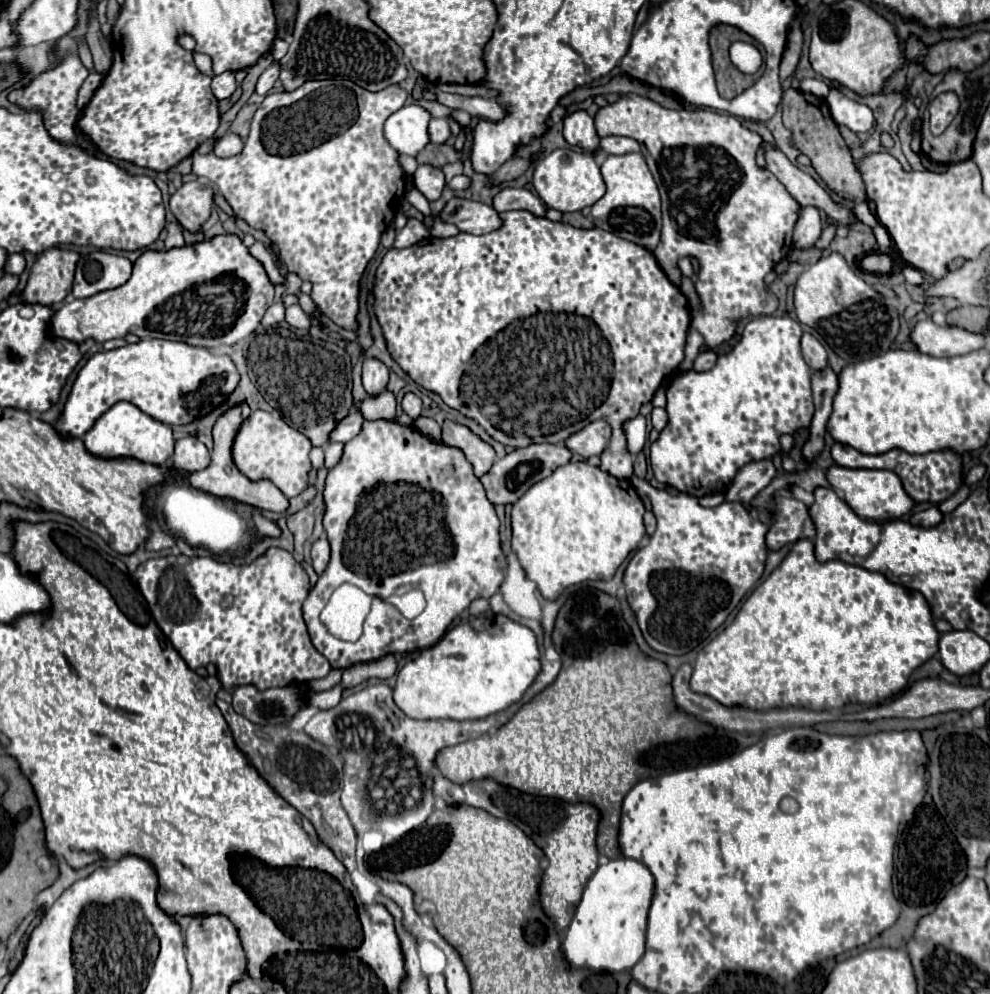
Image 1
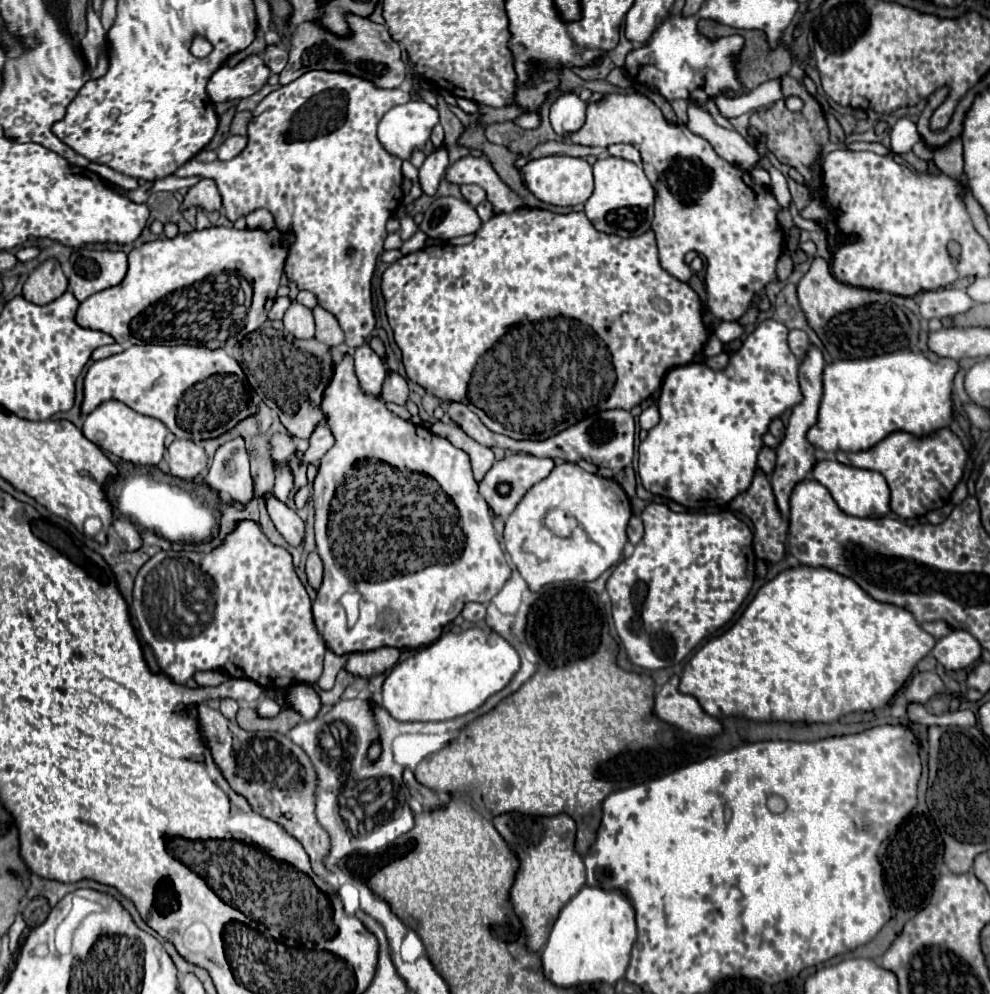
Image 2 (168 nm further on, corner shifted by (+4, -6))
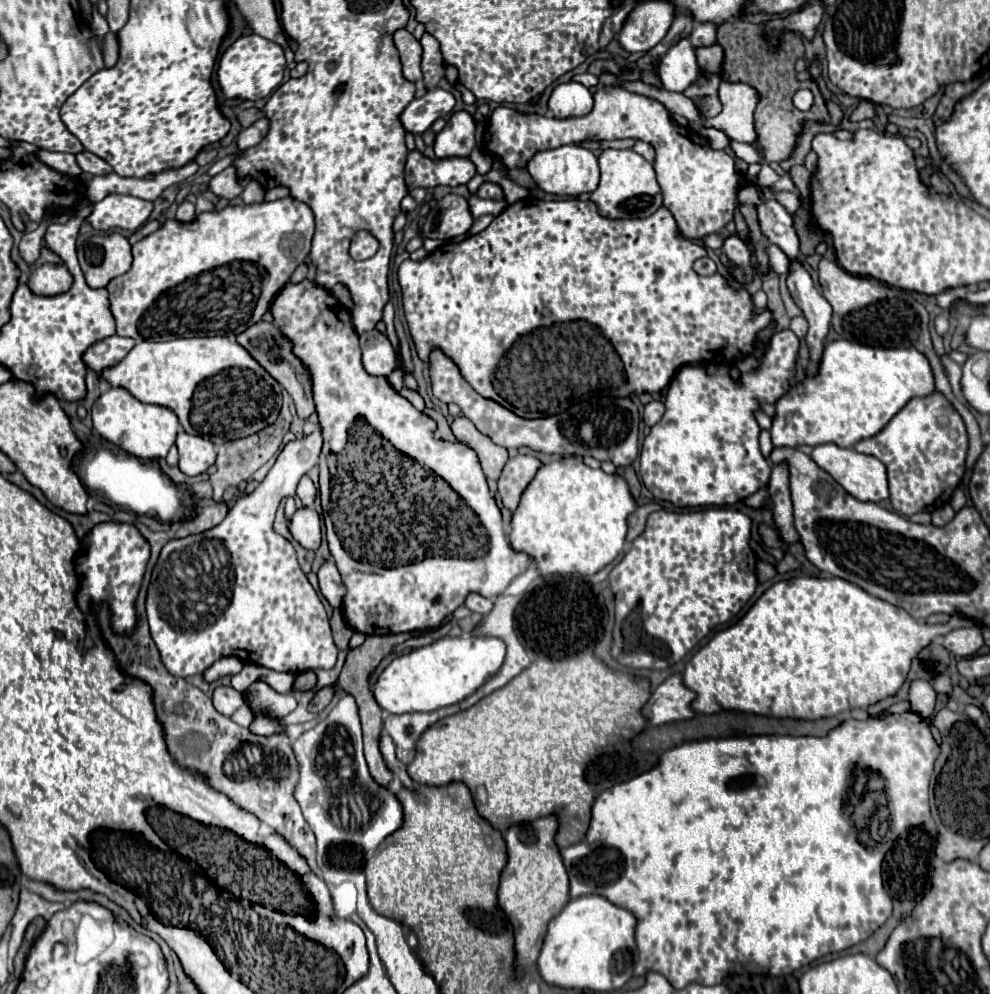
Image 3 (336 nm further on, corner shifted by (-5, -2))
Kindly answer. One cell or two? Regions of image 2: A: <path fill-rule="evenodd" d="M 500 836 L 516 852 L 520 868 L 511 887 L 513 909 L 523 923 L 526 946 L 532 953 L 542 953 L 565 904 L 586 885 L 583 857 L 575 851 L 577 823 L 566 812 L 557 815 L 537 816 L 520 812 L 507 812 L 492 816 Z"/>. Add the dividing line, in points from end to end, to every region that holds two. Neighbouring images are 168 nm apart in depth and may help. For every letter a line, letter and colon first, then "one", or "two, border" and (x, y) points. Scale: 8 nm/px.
A: one

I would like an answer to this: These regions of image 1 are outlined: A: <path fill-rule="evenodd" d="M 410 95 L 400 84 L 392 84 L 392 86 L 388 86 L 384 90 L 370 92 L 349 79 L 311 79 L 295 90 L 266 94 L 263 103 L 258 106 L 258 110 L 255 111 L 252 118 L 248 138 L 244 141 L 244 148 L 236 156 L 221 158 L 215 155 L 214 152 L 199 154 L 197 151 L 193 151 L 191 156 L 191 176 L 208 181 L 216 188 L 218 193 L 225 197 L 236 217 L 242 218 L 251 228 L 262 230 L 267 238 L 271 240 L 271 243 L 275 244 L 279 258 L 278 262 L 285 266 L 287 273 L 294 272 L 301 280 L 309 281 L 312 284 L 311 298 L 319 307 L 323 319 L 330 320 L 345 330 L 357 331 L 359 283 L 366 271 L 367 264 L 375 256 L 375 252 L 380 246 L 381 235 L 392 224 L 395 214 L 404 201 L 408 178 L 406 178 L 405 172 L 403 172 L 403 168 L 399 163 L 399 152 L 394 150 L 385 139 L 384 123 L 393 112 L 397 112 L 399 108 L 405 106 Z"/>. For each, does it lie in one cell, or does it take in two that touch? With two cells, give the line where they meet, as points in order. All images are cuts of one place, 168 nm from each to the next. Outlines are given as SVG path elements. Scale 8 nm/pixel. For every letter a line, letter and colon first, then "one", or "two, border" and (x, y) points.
A: one

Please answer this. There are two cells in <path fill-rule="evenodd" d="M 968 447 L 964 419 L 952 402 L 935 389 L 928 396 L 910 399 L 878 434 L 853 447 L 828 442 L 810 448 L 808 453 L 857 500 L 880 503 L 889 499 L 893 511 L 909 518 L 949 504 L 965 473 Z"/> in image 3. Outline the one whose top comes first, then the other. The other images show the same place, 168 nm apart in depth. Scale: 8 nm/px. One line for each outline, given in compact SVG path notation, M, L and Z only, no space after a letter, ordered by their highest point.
M938 389L928 396L910 399L878 434L853 446L858 452L876 456L884 464L893 511L907 518L919 512L932 513L949 504L965 473L968 447L964 419Z
M833 442L816 445L810 448L808 453L822 470L828 472L848 494L851 494L857 500L880 503L889 499L887 469L876 456L863 454L853 447L838 446Z

